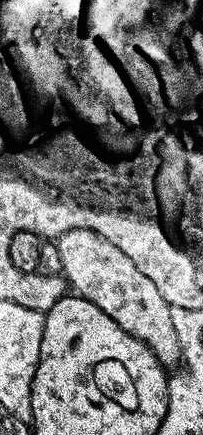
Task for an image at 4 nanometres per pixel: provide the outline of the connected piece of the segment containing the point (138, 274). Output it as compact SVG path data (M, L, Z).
M73 229L56 238L56 244L62 256L62 272L67 286L77 296L91 301L108 319L140 339L158 357L163 367L178 365L182 360L175 310L156 291L156 283L120 251L108 239L104 239L91 229Z

